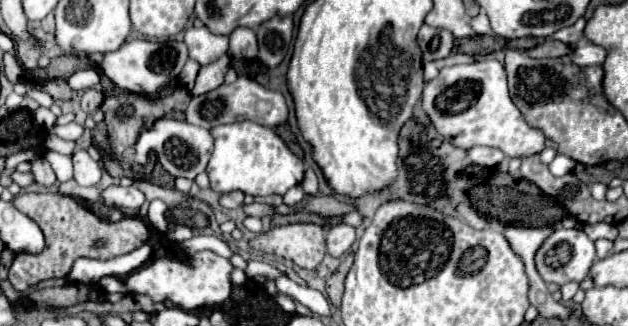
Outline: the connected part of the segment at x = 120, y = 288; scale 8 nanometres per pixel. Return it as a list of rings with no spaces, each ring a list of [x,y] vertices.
[[[105,276],[105,278],[101,278],[99,280],[99,284],[101,284],[101,288],[105,290],[105,292],[119,292],[119,294],[127,294],[127,286],[125,286],[125,282],[121,280],[121,278],[115,278],[115,276]]]

